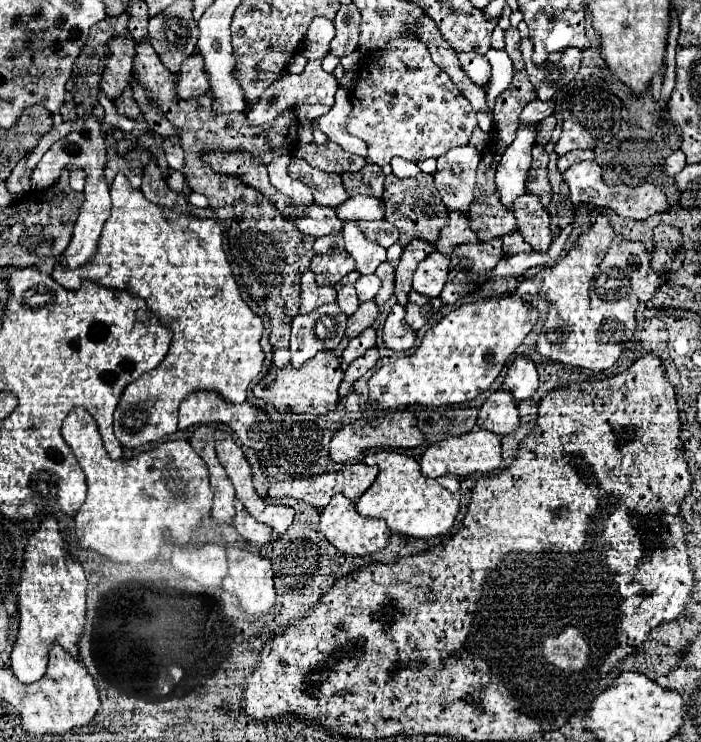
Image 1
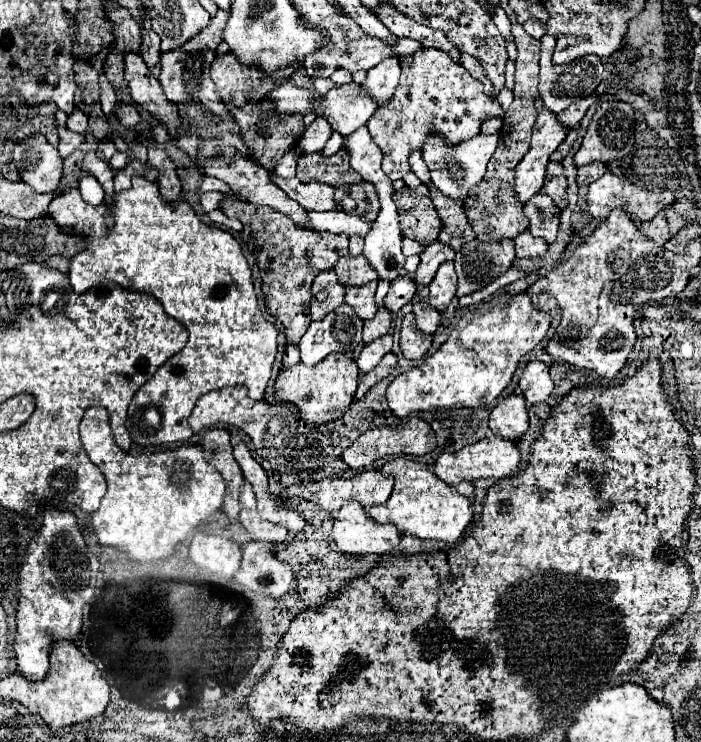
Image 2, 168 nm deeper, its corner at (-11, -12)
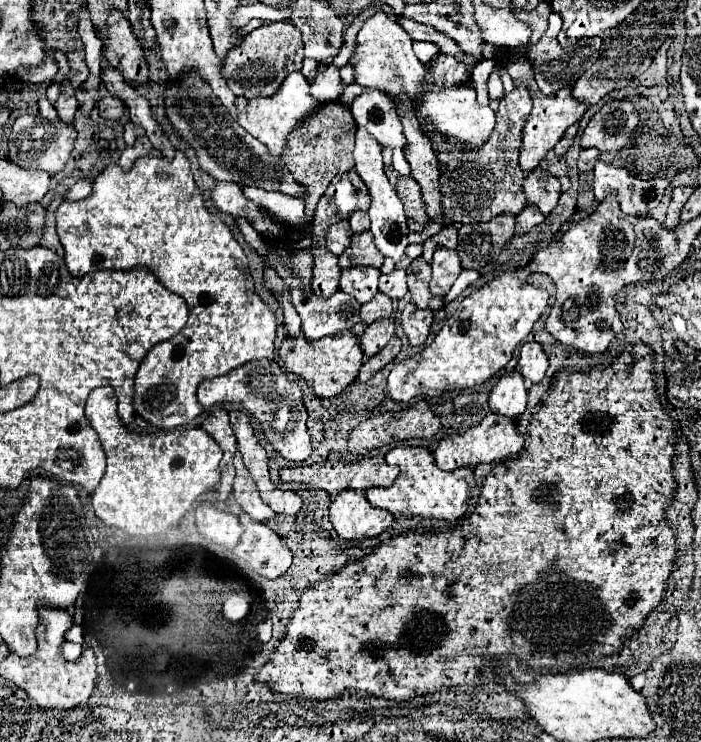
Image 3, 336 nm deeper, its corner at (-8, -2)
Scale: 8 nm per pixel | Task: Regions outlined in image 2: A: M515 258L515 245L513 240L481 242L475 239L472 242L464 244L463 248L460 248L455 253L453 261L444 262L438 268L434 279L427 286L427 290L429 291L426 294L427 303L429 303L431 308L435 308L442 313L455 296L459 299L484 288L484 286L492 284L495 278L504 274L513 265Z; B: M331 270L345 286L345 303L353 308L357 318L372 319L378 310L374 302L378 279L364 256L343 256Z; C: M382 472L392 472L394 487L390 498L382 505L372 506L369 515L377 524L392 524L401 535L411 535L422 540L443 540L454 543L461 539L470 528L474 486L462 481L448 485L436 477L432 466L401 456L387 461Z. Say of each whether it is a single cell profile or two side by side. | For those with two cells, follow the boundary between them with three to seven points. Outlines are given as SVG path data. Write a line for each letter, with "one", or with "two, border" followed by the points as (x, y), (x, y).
A: two, border (453, 261), (456, 275), (455, 295)
B: two, border (377, 280), (370, 280), (362, 285), (348, 285), (345, 287)
C: one

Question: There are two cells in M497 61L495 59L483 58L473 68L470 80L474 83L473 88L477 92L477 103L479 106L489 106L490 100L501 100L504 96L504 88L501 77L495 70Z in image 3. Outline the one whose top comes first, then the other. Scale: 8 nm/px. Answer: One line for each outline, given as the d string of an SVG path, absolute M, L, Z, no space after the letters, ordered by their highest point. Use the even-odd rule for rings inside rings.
M483 58L479 64L473 68L470 80L474 83L473 88L477 92L477 103L479 106L489 106L488 82L490 74L495 70L497 61L495 59Z
M493 71L493 73L490 74L488 82L488 95L490 100L501 100L504 96L504 88L502 81L500 79L501 77L499 74L497 74L496 71Z

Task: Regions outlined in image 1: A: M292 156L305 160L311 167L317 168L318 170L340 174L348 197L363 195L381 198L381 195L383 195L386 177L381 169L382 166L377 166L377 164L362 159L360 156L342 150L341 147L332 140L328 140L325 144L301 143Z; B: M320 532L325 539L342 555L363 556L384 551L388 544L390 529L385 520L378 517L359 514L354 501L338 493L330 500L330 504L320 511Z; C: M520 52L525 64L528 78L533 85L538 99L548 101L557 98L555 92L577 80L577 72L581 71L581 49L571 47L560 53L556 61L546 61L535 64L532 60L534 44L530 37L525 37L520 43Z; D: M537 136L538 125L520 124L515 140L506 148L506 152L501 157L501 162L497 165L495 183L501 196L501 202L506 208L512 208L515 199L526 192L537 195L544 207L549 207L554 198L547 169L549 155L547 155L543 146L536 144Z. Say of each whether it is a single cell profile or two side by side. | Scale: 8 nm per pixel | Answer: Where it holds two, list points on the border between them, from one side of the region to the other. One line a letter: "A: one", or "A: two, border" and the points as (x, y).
A: two, border (367, 161), (356, 171), (344, 171), (340, 174)
B: one
C: one
D: two, border (536, 144), (531, 149), (531, 164), (525, 179), (526, 191)

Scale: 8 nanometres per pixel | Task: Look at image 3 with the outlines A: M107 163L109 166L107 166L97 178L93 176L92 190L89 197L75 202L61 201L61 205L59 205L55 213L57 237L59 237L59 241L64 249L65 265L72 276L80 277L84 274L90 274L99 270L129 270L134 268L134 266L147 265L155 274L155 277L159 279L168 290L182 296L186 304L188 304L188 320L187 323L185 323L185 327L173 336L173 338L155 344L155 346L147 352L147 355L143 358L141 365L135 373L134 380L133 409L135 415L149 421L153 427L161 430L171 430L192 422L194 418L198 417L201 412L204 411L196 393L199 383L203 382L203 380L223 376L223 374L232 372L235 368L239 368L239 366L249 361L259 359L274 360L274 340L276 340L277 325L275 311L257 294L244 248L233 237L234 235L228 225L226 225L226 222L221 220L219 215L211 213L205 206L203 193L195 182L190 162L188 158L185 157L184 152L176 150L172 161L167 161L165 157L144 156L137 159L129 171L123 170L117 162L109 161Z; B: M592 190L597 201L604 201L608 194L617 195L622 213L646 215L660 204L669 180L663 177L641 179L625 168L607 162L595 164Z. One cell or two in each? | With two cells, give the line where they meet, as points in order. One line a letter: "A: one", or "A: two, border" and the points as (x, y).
A: one
B: one

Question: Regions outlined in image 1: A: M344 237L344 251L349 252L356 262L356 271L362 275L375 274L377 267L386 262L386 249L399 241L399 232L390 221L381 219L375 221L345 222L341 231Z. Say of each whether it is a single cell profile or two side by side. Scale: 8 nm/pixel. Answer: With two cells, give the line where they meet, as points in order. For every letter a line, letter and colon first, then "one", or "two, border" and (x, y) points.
A: two, border (356, 222), (368, 239), (376, 241), (385, 249)

